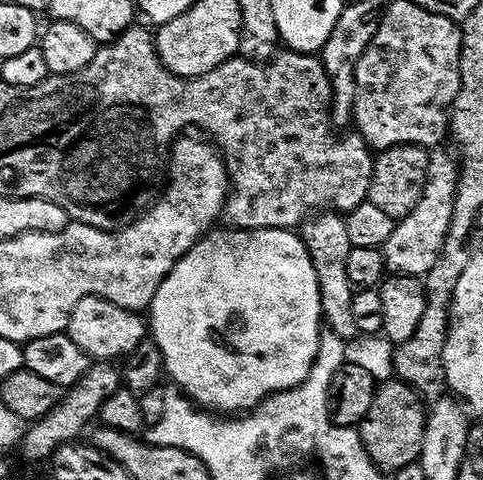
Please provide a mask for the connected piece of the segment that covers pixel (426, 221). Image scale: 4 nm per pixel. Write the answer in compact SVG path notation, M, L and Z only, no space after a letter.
M435 148L430 151L429 176L427 187L413 212L398 219L393 236L383 246L383 258L392 275L405 278L426 279L427 274L437 264L449 236L449 224L453 224L453 208L457 200L459 187L459 159L447 148Z

